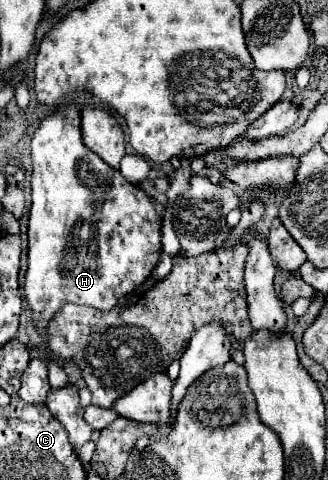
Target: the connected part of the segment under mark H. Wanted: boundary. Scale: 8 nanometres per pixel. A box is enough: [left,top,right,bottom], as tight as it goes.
[24,103,162,337]

